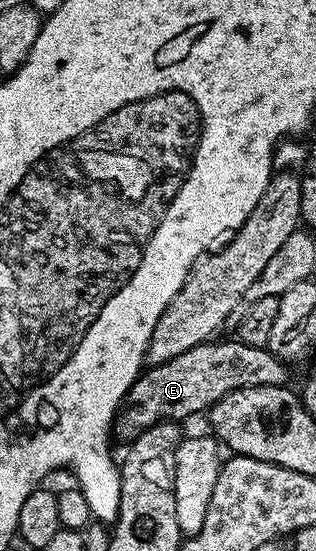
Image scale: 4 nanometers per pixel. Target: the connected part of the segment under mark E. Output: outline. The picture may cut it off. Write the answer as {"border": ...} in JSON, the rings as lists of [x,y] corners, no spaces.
{"border":[[[219,339],[217,342],[207,342],[200,346],[192,346],[184,354],[172,358],[163,364],[147,367],[135,380],[130,381],[128,394],[122,397],[120,411],[116,416],[116,433],[125,442],[132,442],[140,434],[147,432],[152,426],[163,422],[183,422],[197,412],[205,413],[220,398],[241,388],[255,388],[256,386],[283,386],[290,376],[287,361],[281,360],[270,351],[269,347],[257,348],[248,346],[243,340]]]}

